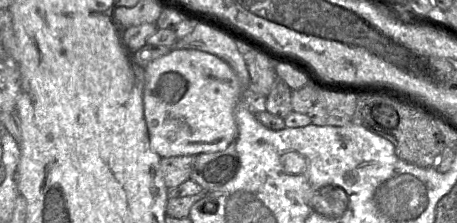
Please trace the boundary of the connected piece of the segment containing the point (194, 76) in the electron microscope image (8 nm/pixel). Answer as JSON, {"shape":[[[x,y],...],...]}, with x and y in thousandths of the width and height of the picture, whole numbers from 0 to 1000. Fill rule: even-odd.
{"shape":[[[385,220],[328,278],[315,327],[315,525],[328,659],[352,709],[479,682],[514,637],[521,601],[514,493],[530,444],[530,390],[499,283],[446,229]]]}

